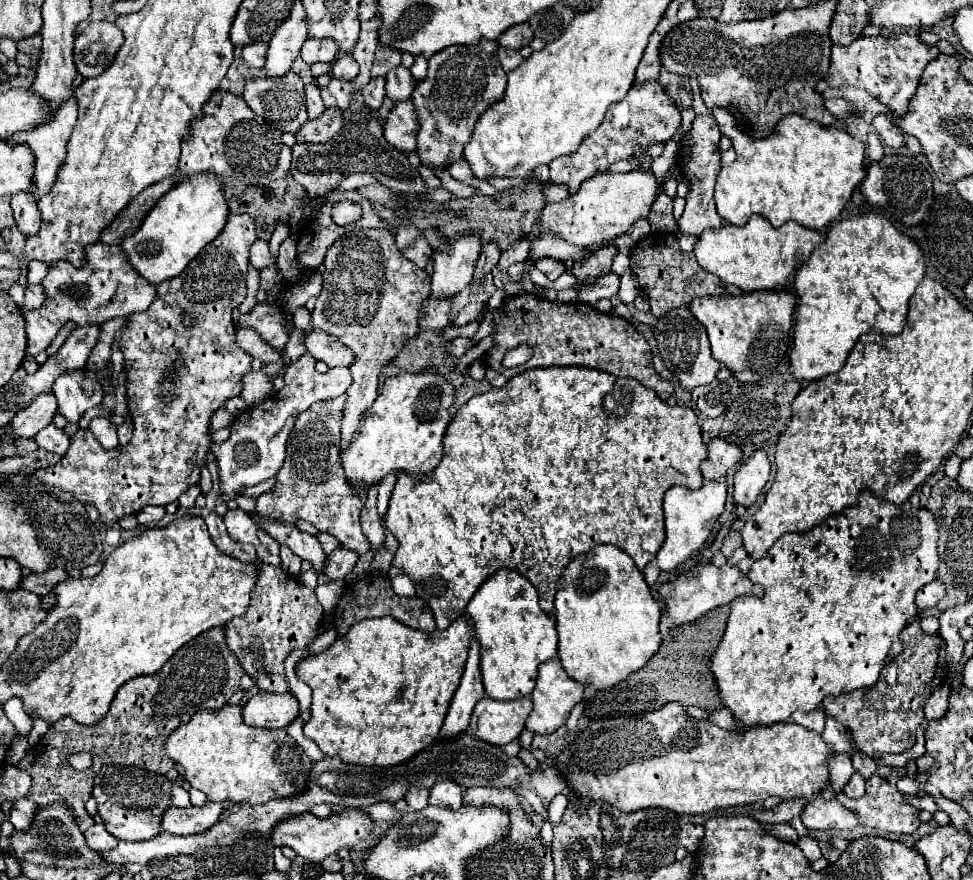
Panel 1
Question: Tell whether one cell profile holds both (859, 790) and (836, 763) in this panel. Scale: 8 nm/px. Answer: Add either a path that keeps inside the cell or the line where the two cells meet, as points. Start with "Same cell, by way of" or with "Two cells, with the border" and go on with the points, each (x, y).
Two cells, with the border (843, 791), (843, 788), (845, 787), (845, 784), (849, 781), (849, 778), (851, 778), (851, 776), (856, 772)

